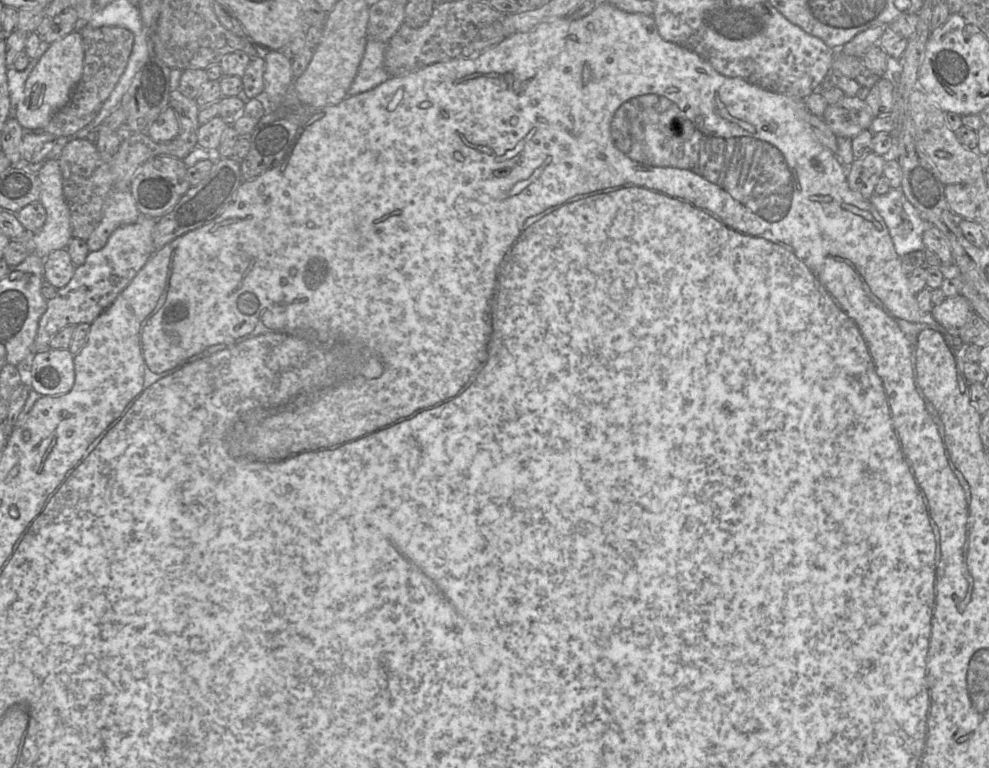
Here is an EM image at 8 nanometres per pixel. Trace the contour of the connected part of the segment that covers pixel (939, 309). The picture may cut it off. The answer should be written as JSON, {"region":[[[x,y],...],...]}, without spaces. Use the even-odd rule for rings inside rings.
{"region":[[[955,295],[946,297],[940,305],[935,305],[931,315],[950,335],[959,336],[973,312],[964,296]]]}

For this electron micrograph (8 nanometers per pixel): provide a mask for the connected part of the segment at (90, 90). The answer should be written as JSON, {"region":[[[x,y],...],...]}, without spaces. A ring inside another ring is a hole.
{"region":[[[84,27],[80,31],[83,42],[83,72],[69,102],[57,112],[49,124],[35,133],[50,133],[57,137],[70,136],[92,122],[123,74],[133,47],[133,34],[124,27]]]}

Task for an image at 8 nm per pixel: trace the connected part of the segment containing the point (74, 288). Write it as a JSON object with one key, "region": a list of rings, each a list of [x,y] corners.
{"region":[[[141,216],[134,224],[117,228],[102,249],[89,252],[85,263],[76,267],[70,282],[47,301],[47,309],[39,320],[32,353],[51,349],[51,339],[67,326],[92,324],[113,303],[156,252],[153,241],[156,222],[157,219]]]}

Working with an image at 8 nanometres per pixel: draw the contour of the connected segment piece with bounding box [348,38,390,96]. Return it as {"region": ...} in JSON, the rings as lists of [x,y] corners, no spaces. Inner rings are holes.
{"region":[[[368,38],[358,72],[348,90],[348,96],[355,96],[376,88],[386,82],[390,75],[384,68],[386,43]]]}

